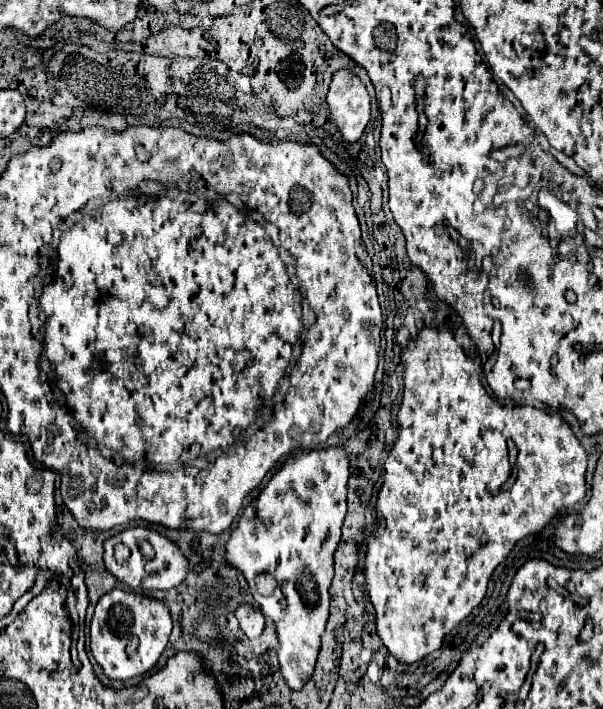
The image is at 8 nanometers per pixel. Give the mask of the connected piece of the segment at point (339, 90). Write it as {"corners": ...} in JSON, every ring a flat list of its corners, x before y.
{"corners":[[347,69,337,71,329,87,327,109,343,141,355,143,369,123,369,93,359,77]]}

